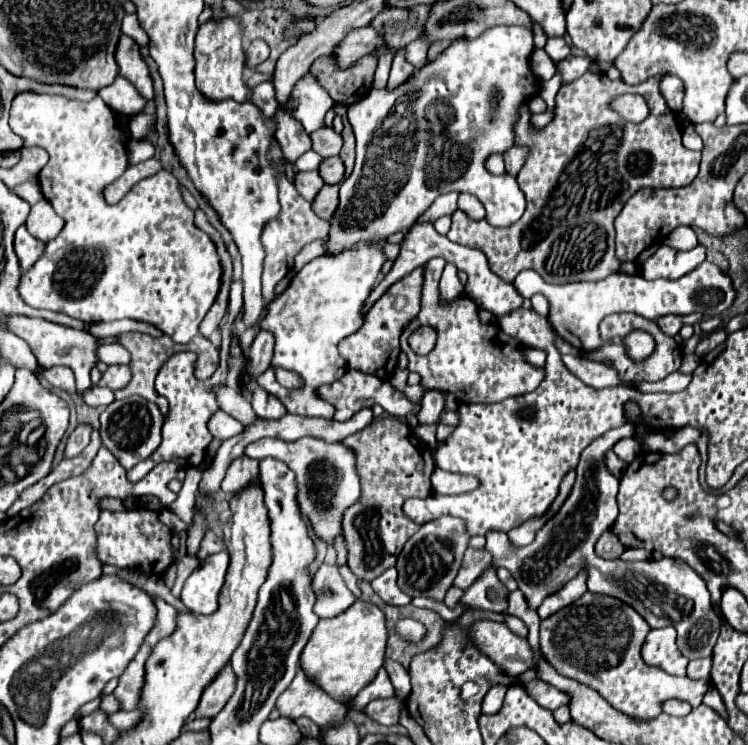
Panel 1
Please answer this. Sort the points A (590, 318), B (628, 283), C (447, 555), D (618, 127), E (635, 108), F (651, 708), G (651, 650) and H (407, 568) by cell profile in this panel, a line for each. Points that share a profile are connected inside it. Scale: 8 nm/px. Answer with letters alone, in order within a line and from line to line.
A B
C H
D
E
F
G

